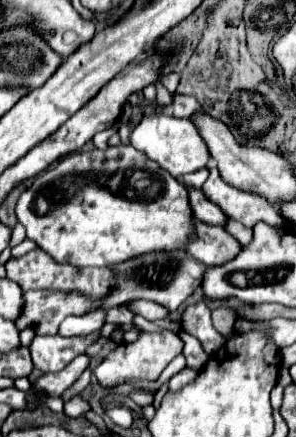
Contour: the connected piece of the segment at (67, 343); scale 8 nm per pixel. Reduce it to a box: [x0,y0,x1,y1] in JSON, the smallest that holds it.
[30,331,100,373]

